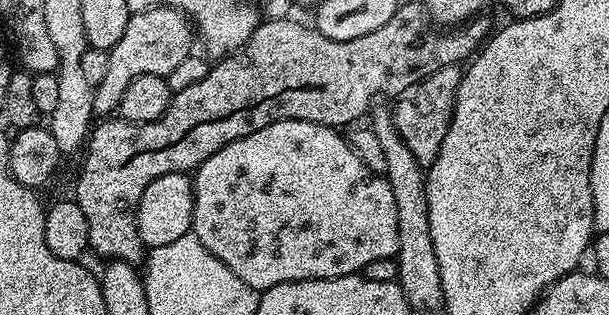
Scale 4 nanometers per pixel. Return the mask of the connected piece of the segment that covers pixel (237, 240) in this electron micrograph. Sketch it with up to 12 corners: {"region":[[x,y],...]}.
{"region":[[281,119],[197,164],[192,233],[256,292],[398,253],[341,130]]}

